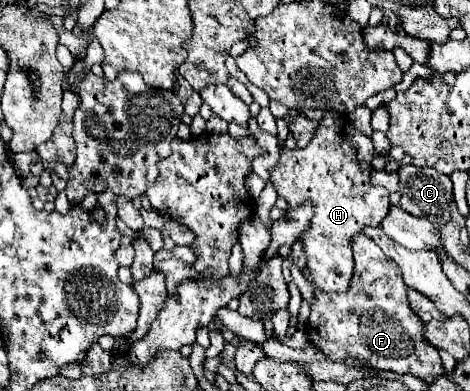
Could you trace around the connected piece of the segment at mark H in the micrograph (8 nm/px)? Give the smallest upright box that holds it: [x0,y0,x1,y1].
[270,110,390,292]

